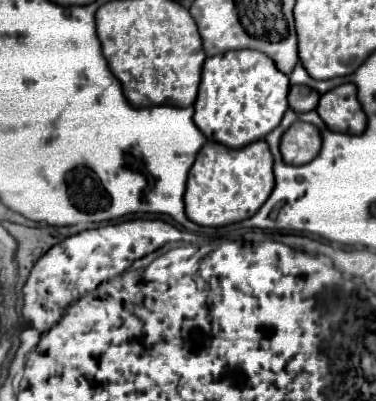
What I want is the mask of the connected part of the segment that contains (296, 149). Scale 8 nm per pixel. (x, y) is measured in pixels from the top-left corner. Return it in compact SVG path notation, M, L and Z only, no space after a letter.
M295 121L281 139L283 161L289 165L305 165L321 151L321 133L315 125Z

